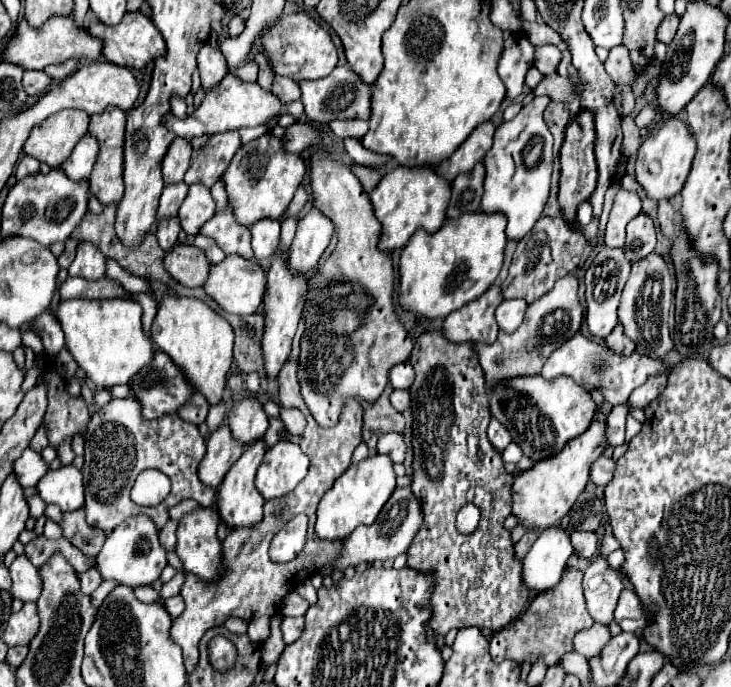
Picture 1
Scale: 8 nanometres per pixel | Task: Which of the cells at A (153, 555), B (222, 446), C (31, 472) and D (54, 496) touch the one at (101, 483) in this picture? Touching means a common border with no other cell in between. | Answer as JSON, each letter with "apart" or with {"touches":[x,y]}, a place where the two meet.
{"A":{"touches":[137,515]},"B":{"touches":[197,470]},"C":"apart","D":{"touches":[83,488]}}

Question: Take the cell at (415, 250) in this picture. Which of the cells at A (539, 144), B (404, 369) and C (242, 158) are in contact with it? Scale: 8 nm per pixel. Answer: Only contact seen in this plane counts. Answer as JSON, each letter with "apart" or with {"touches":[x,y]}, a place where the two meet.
{"A":{"touches":[503,215]},"B":"apart","C":"apart"}

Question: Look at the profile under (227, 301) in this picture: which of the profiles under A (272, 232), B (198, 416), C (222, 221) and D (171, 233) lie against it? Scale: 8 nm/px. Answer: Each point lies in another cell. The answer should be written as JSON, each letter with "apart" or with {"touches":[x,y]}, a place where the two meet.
{"A":{"touches":[260,263]},"B":"apart","C":{"touches":[241,256]},"D":"apart"}

